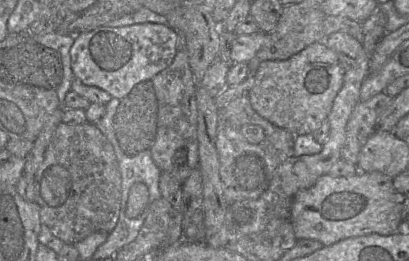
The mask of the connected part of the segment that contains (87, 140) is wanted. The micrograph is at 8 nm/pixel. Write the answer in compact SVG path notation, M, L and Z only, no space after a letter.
M93 122L60 123L34 176L35 203L39 205L40 221L65 244L75 244L98 231L110 233L116 226L121 209L121 174L114 148Z

